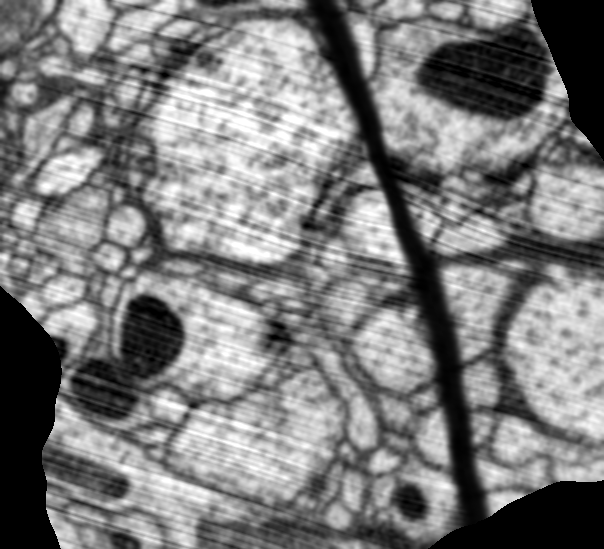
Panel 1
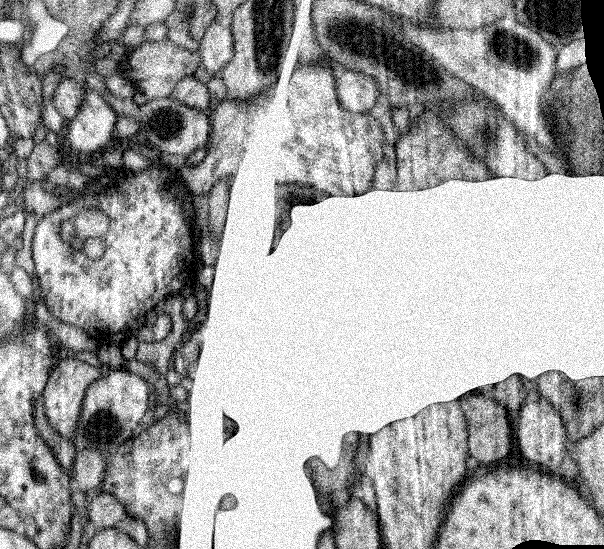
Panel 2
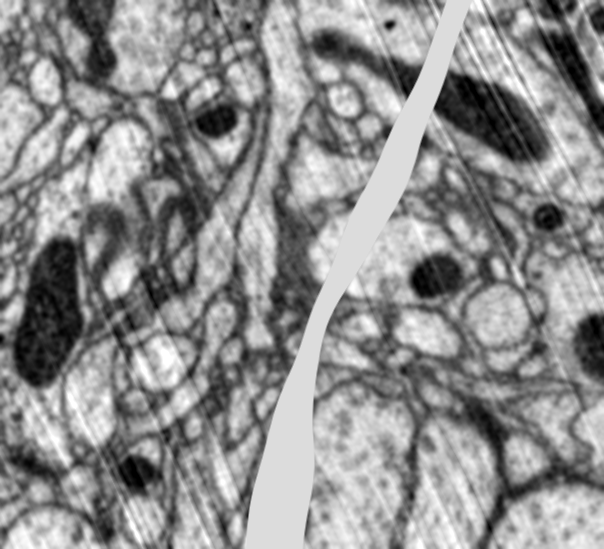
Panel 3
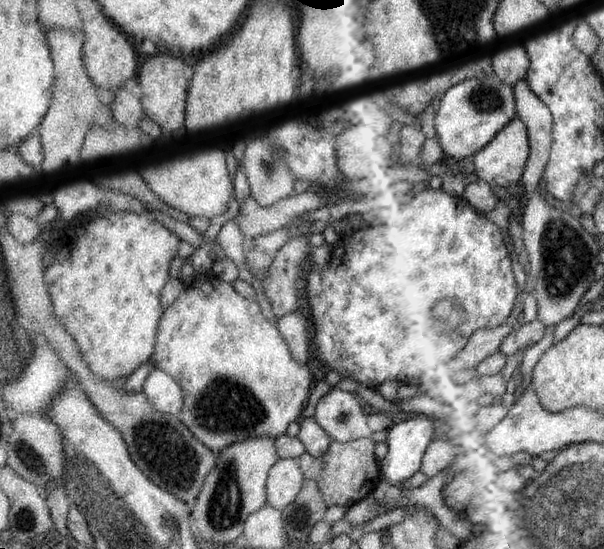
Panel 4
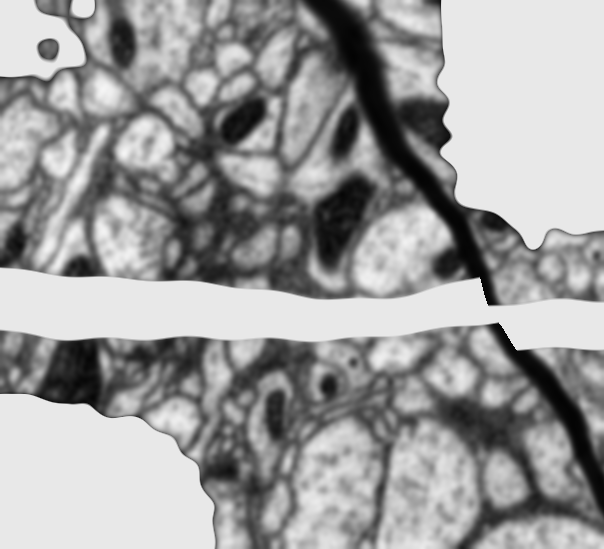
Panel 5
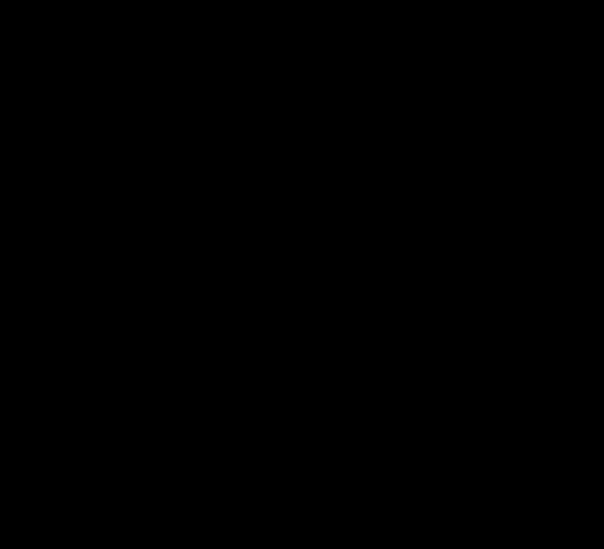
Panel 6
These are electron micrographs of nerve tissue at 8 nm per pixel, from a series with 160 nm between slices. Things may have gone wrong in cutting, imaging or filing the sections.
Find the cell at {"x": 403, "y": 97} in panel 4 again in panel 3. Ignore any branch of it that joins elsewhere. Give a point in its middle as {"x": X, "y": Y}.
{"x": 197, "y": 546}

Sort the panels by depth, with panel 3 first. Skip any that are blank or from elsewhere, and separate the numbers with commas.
3, 5, 2, 4, 1

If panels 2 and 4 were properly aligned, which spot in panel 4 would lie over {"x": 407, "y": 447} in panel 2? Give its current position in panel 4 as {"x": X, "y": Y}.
{"x": 257, "y": 94}

